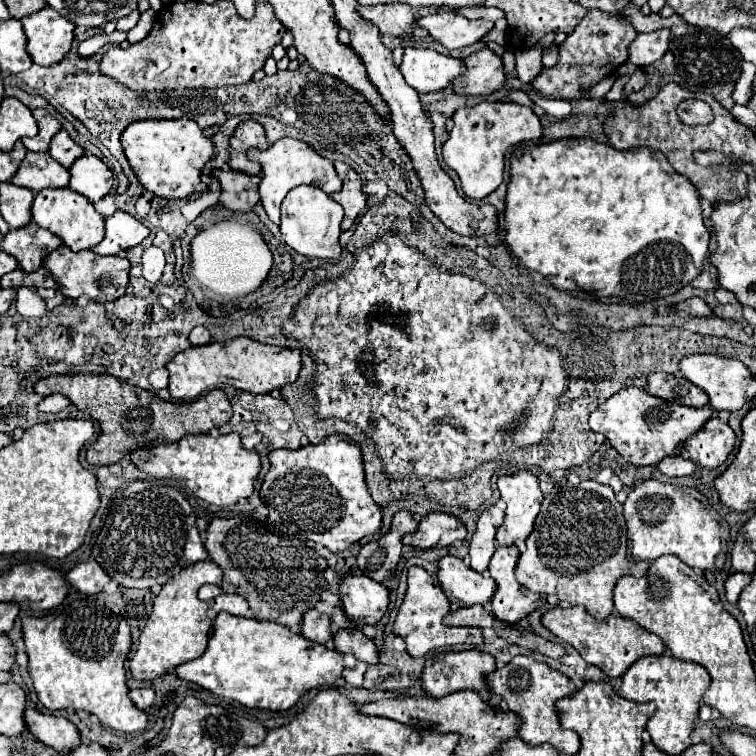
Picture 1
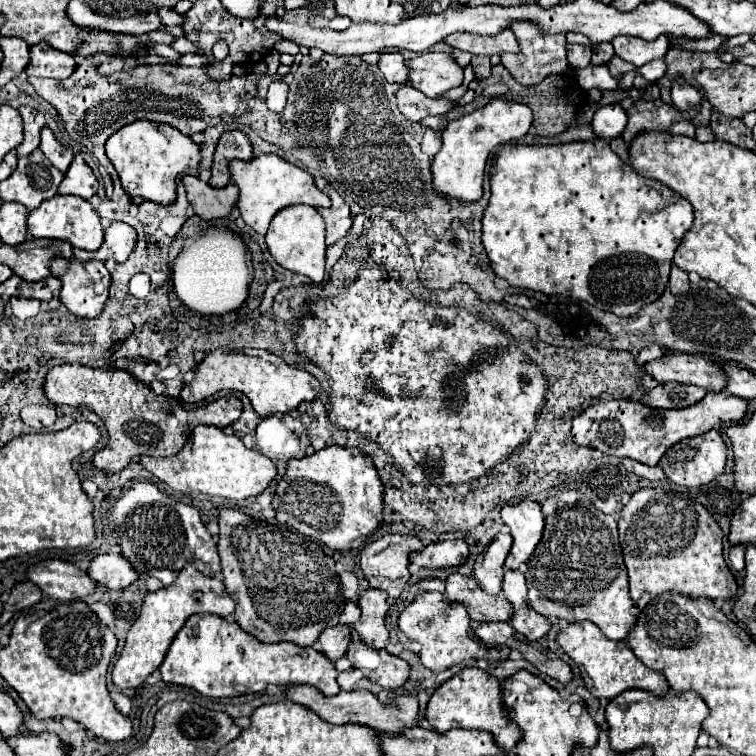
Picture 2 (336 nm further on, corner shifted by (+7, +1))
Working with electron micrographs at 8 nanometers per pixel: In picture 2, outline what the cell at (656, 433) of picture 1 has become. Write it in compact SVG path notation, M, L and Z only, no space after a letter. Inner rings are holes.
M726 390L708 392L704 400L684 410L660 410L632 400L608 400L592 404L572 420L572 438L578 446L590 446L604 454L616 454L620 458L626 456L642 464L656 466L662 454L676 442L704 434L722 424L738 422L746 416L746 412L748 402L738 396L730 396Z

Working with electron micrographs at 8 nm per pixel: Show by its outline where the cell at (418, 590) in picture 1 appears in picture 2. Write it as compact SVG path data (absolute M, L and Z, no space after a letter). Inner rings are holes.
M424 592L418 594L416 600L400 614L398 618L398 626L400 630L414 642L418 642L422 646L420 650L420 660L426 668L430 668L432 672L442 672L452 668L454 664L460 664L468 658L484 658L484 660L506 660L510 654L510 648L486 648L486 644L482 644L472 626L470 626L470 616L466 612L464 606L452 602L446 598L446 594L440 592Z

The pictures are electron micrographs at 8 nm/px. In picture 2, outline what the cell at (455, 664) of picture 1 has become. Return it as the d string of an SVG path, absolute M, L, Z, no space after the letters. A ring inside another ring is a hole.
M466 668L460 674L452 676L448 682L444 682L428 702L426 720L442 734L452 728L472 728L490 732L494 742L504 750L512 750L522 740L520 728L504 716L500 682L480 668Z

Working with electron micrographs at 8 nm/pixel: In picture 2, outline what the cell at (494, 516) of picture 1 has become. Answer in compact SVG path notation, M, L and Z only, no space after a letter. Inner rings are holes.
M504 526L502 532L496 534L496 538L490 542L486 552L482 552L474 562L474 578L478 586L496 596L502 590L502 578L504 578L504 560L510 552L512 536L508 528Z

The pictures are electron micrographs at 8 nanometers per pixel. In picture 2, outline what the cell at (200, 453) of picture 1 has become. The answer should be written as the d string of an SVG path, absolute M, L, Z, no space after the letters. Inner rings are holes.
M196 426L184 448L170 458L142 456L140 464L160 482L176 492L202 492L230 500L244 500L262 494L276 478L276 466L270 458L256 450L248 450L238 436L228 436L216 426Z

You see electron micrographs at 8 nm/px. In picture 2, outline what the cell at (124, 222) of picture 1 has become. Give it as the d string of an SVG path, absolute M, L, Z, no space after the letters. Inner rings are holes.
M112 222L106 230L106 238L102 246L96 252L84 252L80 248L74 248L74 258L82 262L100 260L106 262L114 258L116 262L126 262L136 246L136 230L124 222Z

